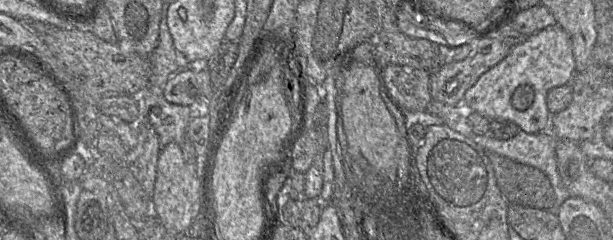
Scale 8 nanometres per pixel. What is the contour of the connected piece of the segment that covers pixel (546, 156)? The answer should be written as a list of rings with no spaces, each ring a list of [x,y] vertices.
[[[519,131],[514,137],[508,140],[499,140],[489,134],[477,135],[473,134],[471,138],[475,143],[480,145],[485,151],[492,151],[516,162],[532,166],[539,169],[550,180],[550,183],[555,193],[555,204],[550,209],[546,210],[555,215],[558,215],[561,205],[570,198],[570,194],[563,184],[561,176],[558,171],[557,157],[556,157],[556,143],[557,139],[551,132],[539,132],[529,134],[524,131]]]

